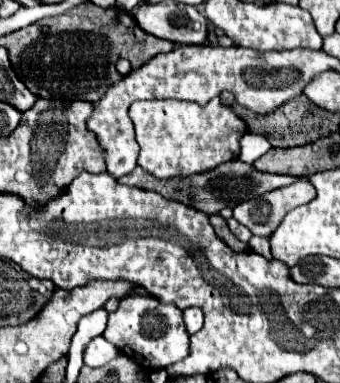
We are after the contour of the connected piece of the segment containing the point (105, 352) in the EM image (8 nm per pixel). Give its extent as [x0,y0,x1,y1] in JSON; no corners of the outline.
[84,335,118,367]

